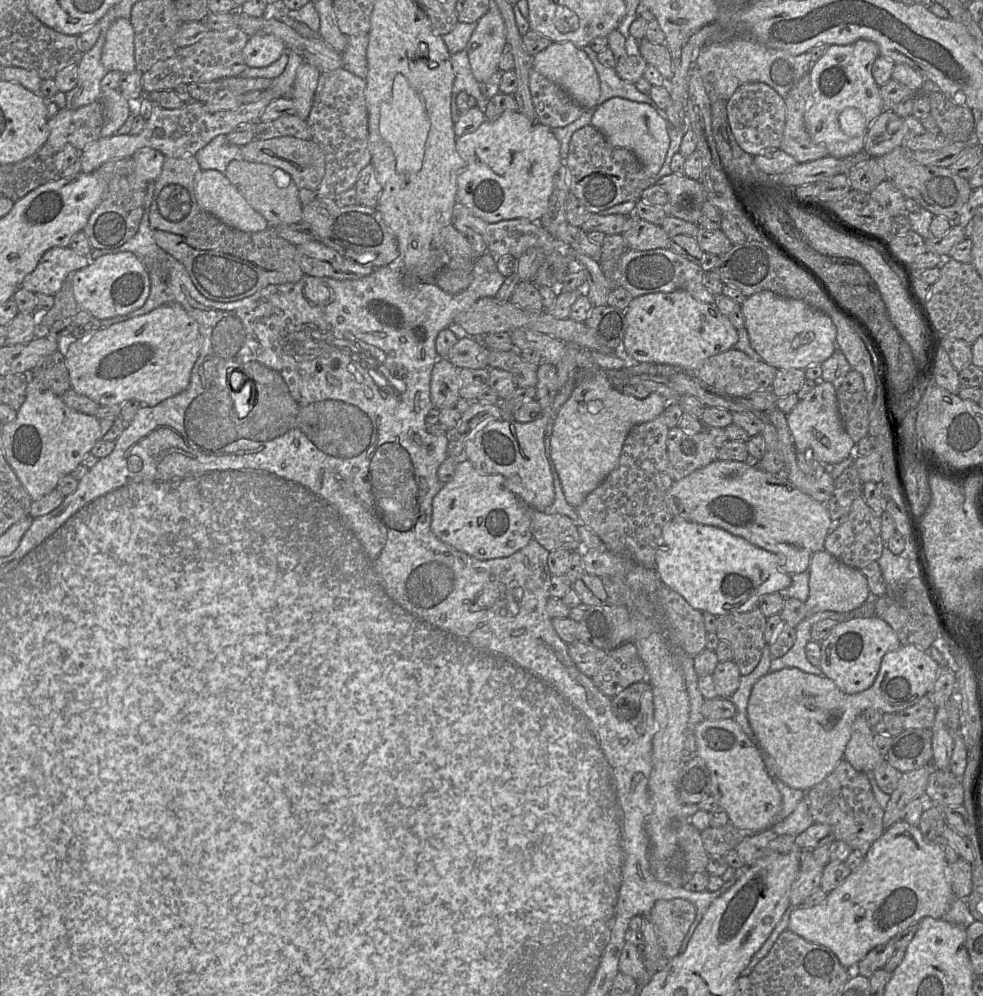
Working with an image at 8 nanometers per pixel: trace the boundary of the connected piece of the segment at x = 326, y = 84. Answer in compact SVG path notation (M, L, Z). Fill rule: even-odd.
M344 67L323 72L320 75L312 108L307 118L312 139L320 145L325 156L325 174L315 191L315 196L318 198L335 200L342 192L354 187L362 169L371 164L365 90L365 80Z

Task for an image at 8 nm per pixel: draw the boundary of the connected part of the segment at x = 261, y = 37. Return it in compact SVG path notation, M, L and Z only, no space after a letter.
M256 34L247 41L243 57L248 67L266 67L277 61L286 49L286 44L273 35Z

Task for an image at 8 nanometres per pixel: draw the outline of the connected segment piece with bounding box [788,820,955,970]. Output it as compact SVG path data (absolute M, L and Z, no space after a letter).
M899 820L870 846L861 865L827 898L813 907L797 907L790 915L788 929L805 940L829 948L847 969L856 970L857 963L874 947L884 944L897 933L924 917L940 919L955 898L949 882L949 863L935 842L923 838L918 827Z

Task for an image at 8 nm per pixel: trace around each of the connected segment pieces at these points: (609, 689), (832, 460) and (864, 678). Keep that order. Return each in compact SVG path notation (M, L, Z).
M627 642L616 649L607 650L607 656L592 681L603 694L613 698L625 688L646 678L646 666L635 644Z
M819 380L787 415L787 423L797 451L810 451L815 460L832 465L848 457L854 457L855 442L846 432L841 421L836 387L832 383Z
M877 616L847 618L819 643L819 668L845 694L856 694L868 689L875 681L883 656L901 646L891 626Z

